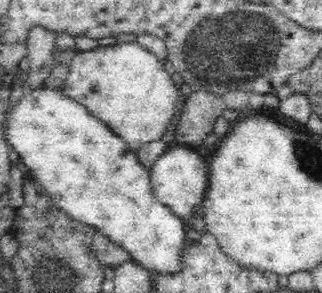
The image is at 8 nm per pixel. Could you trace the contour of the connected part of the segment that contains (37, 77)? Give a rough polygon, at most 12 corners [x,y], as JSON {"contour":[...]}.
{"contour":[[33,28],[25,43],[26,81],[45,81],[57,65],[56,36]]}

